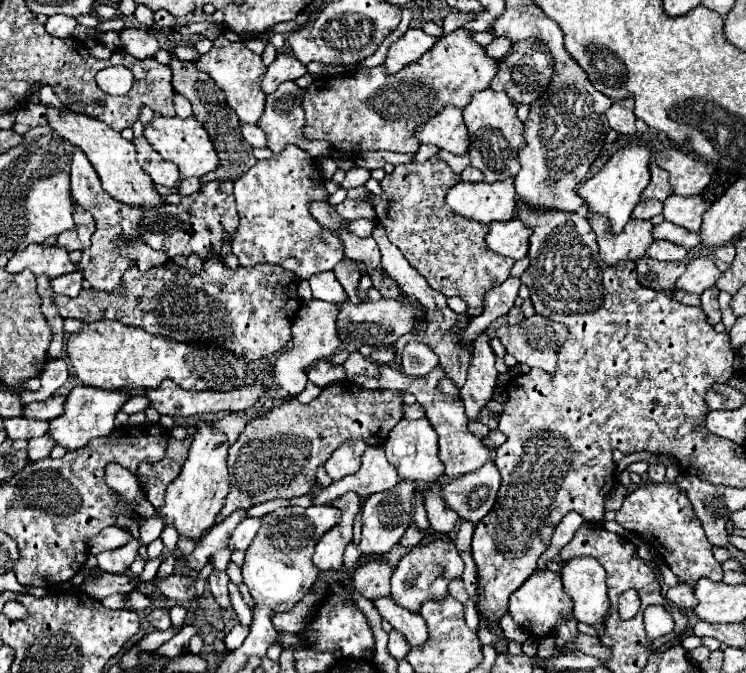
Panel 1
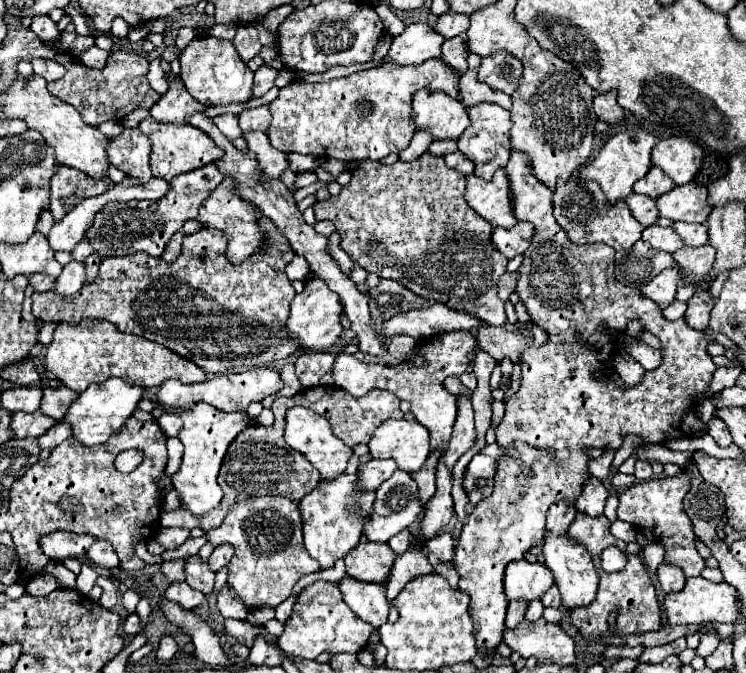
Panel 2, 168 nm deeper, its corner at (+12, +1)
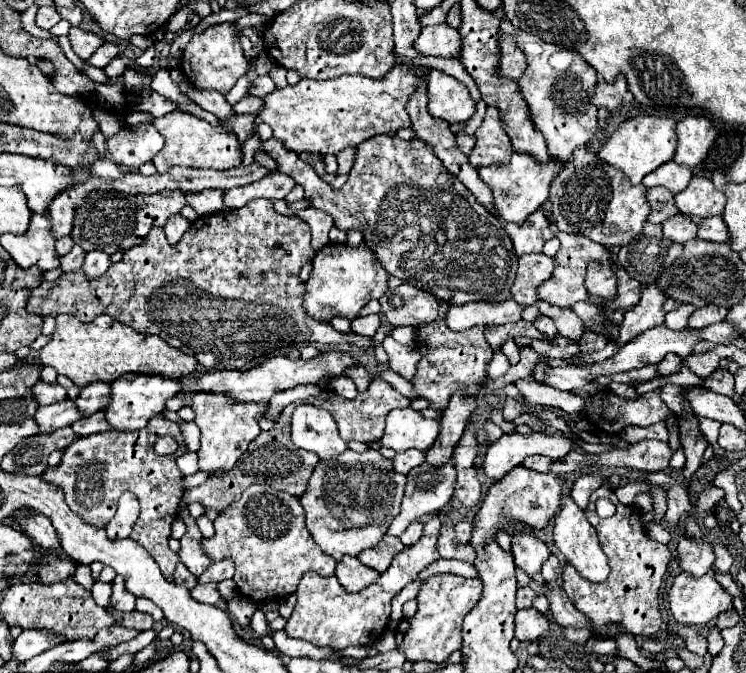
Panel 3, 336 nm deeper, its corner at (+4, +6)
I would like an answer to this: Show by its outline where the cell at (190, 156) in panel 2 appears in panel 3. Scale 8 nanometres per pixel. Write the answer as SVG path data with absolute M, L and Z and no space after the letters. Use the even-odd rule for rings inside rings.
M174 110L162 118L156 118L154 128L164 136L164 148L152 158L152 164L160 174L170 170L172 166L190 166L190 168L214 168L214 170L228 170L242 164L242 146L236 136L228 134L226 130L212 128L206 120L196 116L184 114Z

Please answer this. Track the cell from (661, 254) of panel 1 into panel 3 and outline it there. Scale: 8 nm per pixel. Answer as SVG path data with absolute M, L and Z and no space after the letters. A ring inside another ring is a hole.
M676 214L668 218L668 222L664 222L662 226L664 226L664 236L680 244L696 238L696 232L698 232L698 226L686 214Z

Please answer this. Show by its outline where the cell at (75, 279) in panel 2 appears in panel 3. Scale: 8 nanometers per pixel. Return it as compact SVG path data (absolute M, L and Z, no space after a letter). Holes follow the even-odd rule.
M92 250L86 254L82 270L86 272L88 278L98 278L108 270L108 266L110 266L110 254L104 254L102 250Z

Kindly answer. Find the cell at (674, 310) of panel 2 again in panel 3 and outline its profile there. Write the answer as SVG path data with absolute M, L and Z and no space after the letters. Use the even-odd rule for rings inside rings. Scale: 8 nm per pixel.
M682 304L676 310L666 314L666 326L672 330L684 330L688 326L688 318L692 314L692 310L696 310L692 304Z

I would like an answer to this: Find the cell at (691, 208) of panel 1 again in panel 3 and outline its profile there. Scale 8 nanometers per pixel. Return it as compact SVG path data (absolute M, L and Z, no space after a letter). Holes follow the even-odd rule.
M694 176L688 188L676 194L676 206L682 214L710 218L722 214L726 206L726 196L714 188L712 180L704 176Z

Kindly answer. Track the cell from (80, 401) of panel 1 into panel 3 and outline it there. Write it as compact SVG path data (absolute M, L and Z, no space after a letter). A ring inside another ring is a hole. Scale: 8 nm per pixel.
M124 374L116 382L112 382L112 398L106 412L106 420L114 430L140 430L148 424L148 420L166 410L166 400L180 394L182 386L178 380L160 378L160 376L140 376L140 374Z

